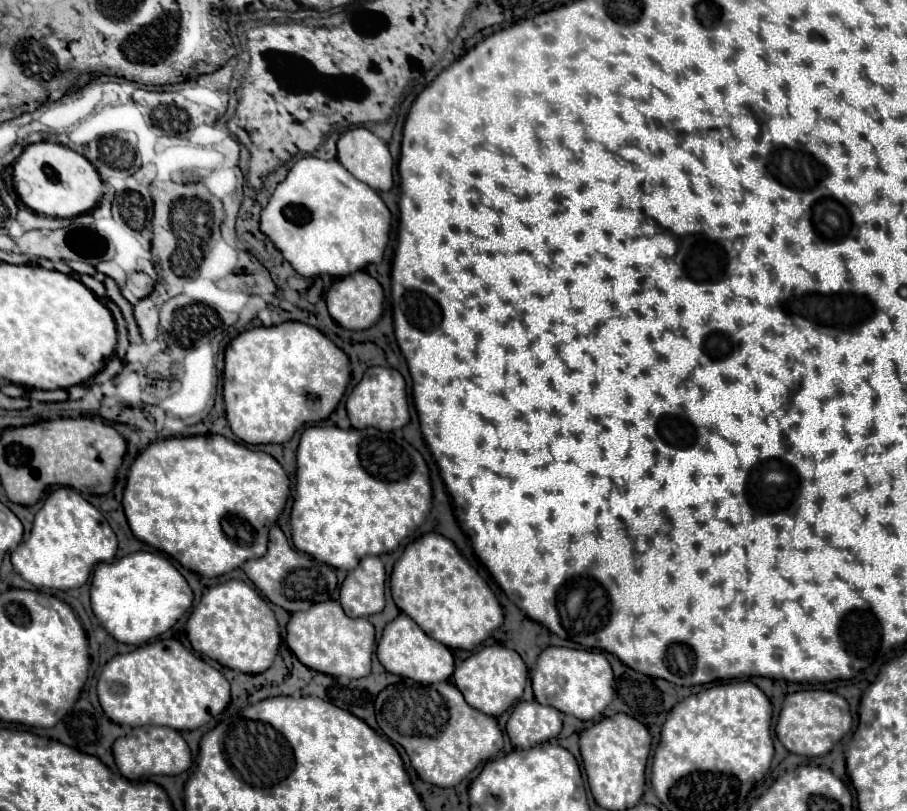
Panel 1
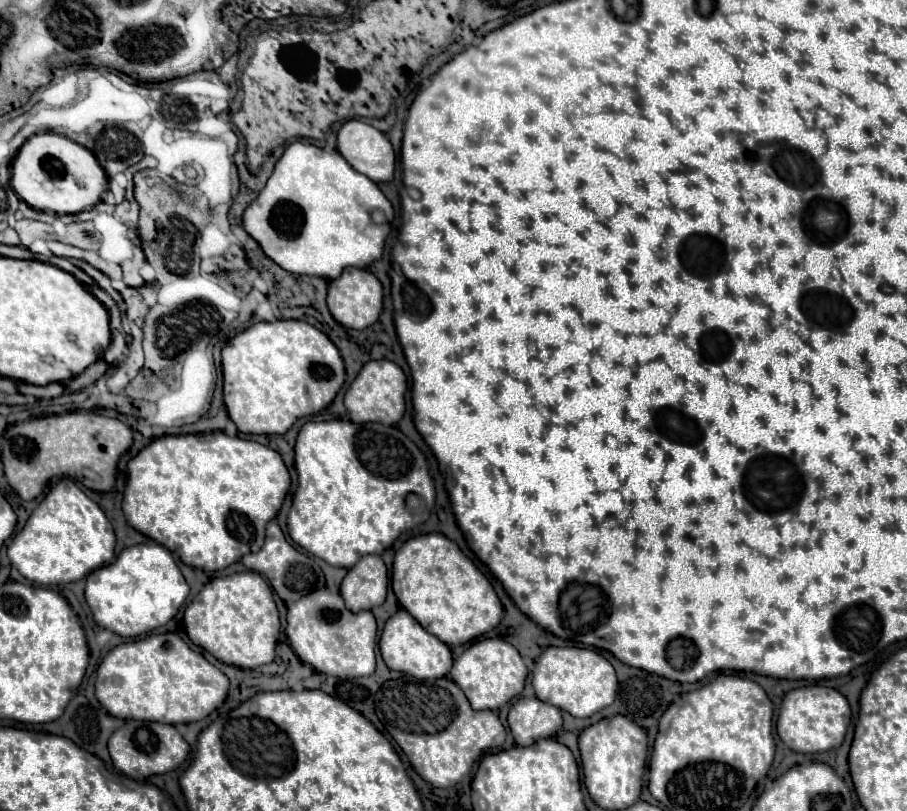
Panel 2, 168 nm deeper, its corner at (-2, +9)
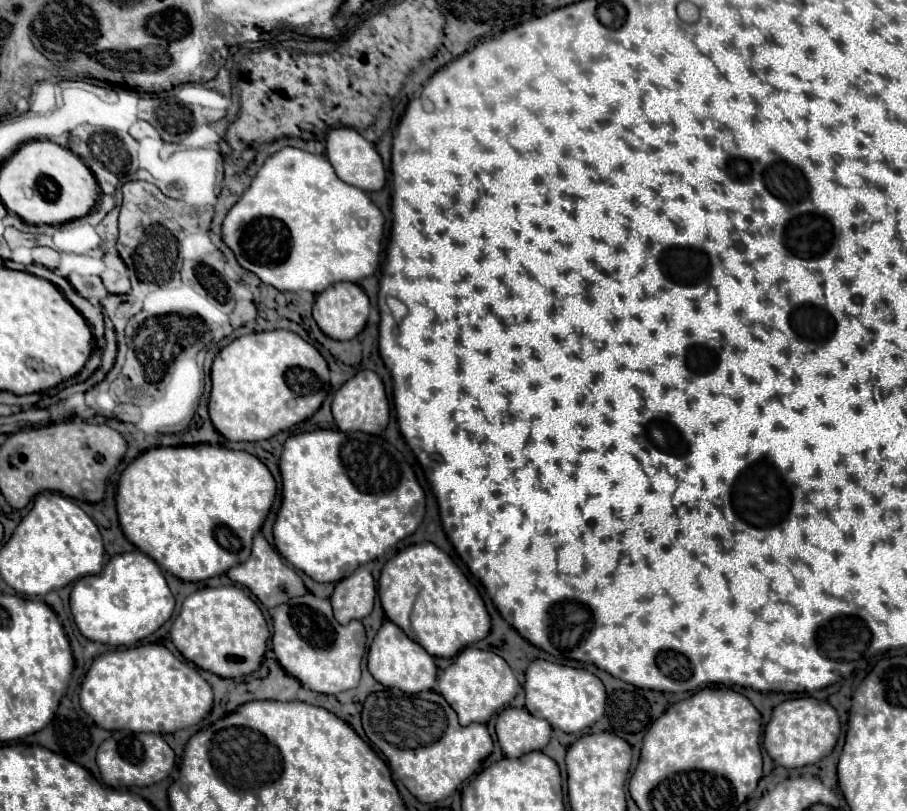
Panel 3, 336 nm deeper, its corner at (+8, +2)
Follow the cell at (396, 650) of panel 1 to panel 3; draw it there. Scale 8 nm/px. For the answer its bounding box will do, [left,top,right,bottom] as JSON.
[368,620,436,692]

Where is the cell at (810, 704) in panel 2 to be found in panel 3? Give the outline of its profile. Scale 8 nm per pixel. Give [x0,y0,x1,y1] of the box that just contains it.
[764,696,840,768]

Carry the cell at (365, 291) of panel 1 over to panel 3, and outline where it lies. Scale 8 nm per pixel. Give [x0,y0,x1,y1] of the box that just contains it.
[314,282,370,340]

